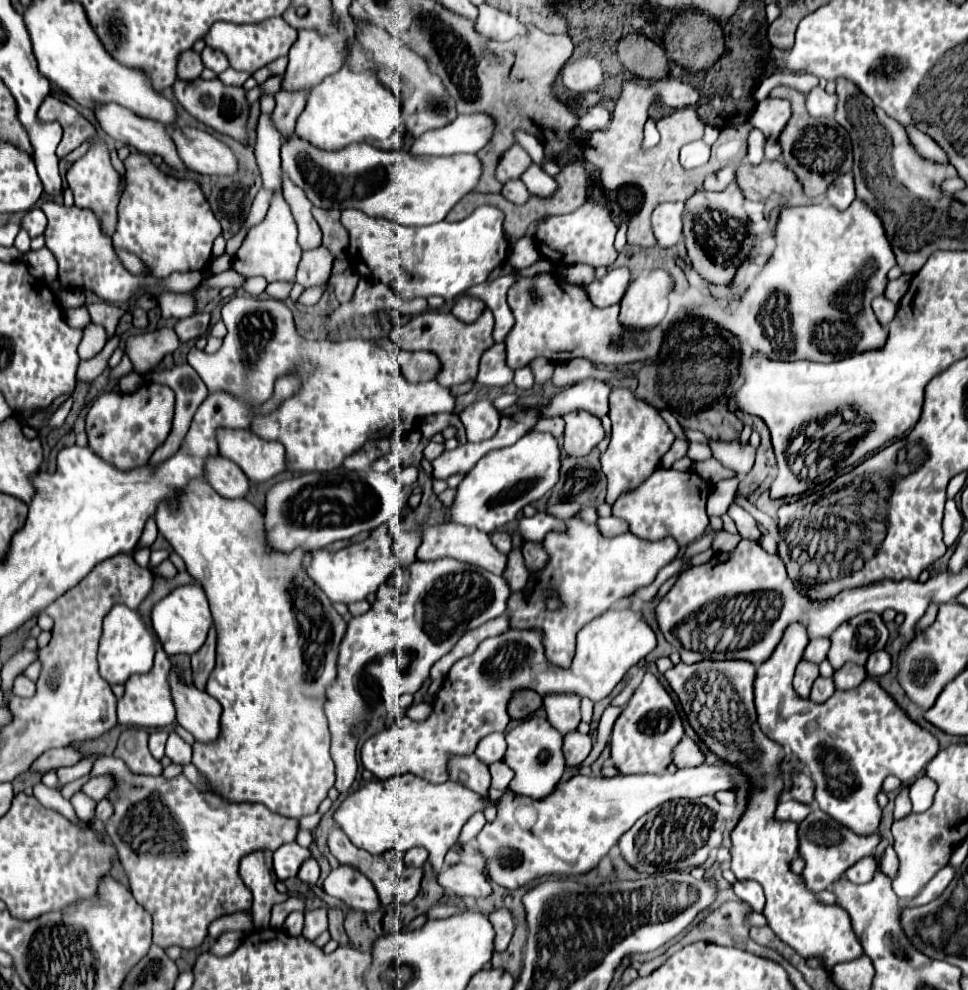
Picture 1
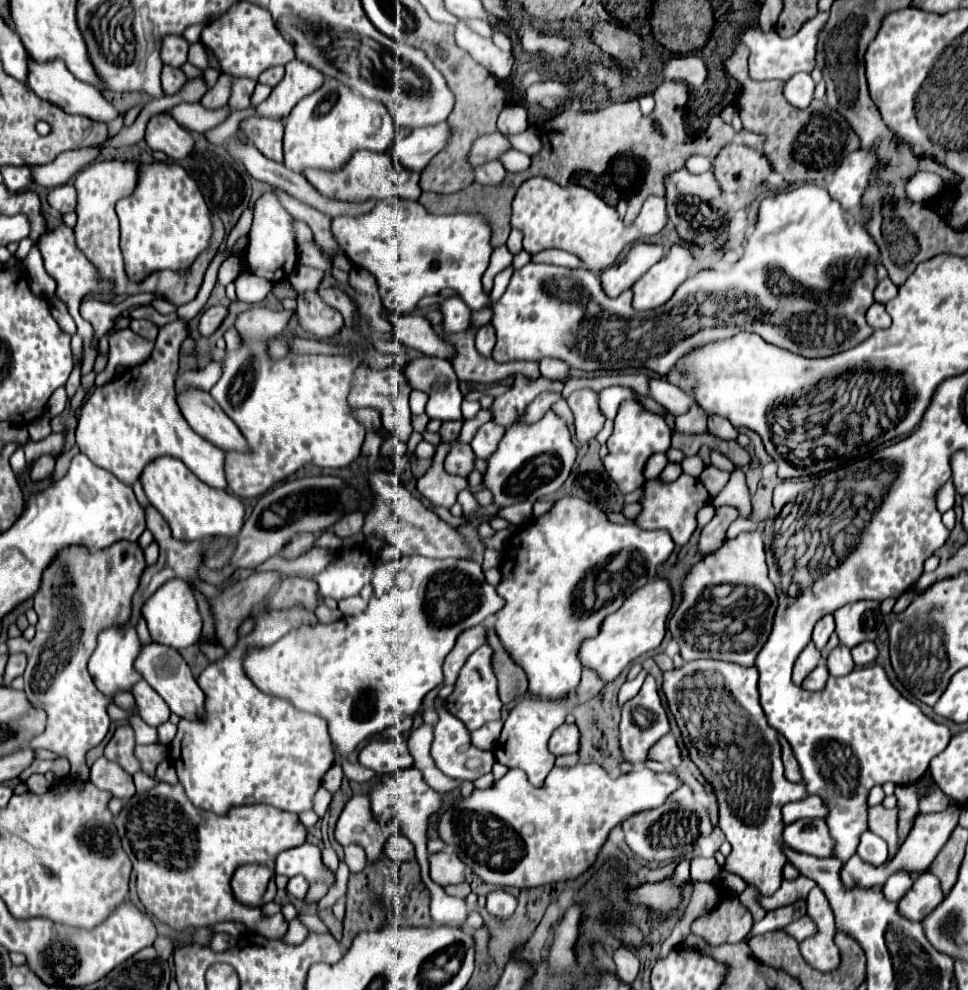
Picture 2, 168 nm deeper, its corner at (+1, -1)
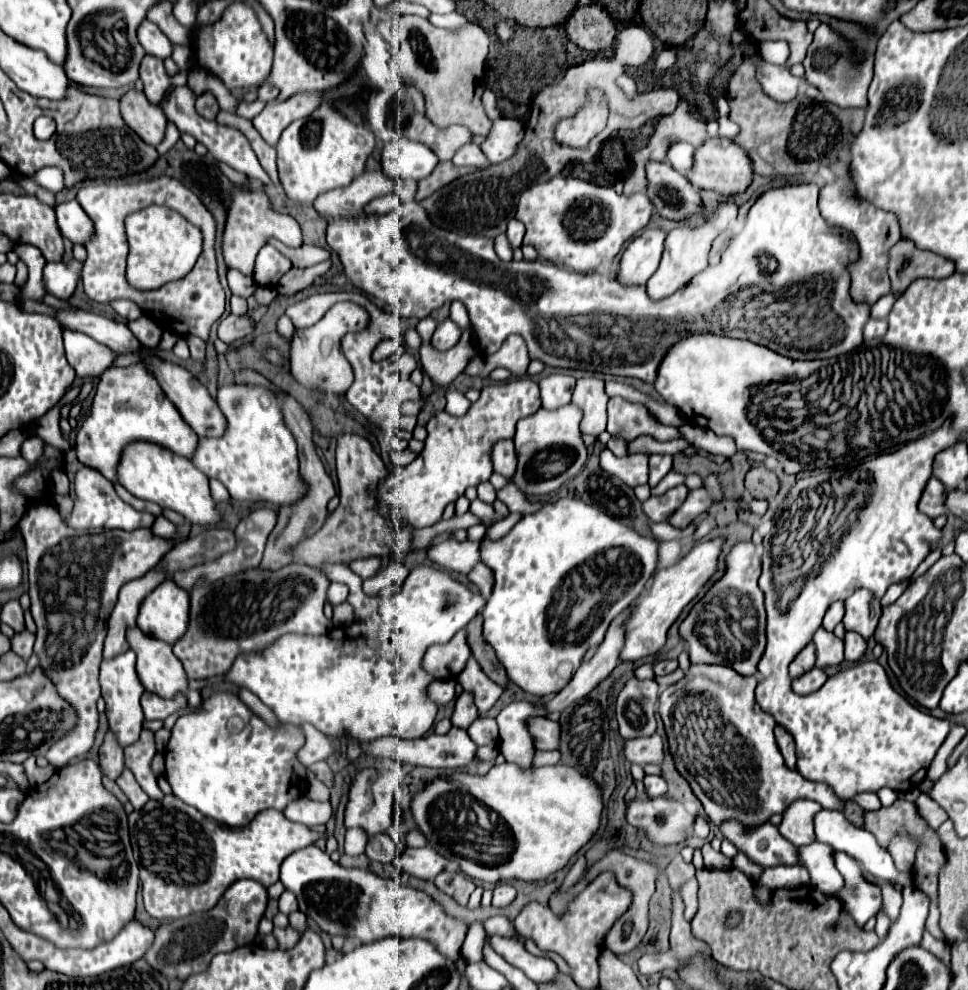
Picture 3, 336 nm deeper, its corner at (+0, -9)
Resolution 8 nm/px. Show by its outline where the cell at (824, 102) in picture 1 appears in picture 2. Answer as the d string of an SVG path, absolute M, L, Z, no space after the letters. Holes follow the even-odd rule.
M797 73L785 83L783 93L791 105L795 105L797 109L805 109L813 101L813 91L815 91L815 83L813 83L811 75Z

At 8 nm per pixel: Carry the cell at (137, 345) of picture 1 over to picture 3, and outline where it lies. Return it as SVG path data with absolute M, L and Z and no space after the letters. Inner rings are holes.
M80 307L56 309L56 321L64 329L86 333L92 339L96 339L98 343L104 343L106 347L110 347L118 353L130 353L140 347L138 339L134 339L128 325L108 319L104 315L80 309Z

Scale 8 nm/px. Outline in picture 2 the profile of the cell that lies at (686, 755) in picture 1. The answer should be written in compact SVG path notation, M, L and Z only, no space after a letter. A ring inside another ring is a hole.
M673 733L659 739L659 743L649 751L649 759L661 761L667 767L679 767L681 765L681 749L679 749Z

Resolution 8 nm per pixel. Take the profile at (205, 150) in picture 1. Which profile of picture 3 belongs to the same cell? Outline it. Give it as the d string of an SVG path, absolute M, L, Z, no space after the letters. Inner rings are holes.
M128 89L120 97L120 113L126 125L148 145L158 145L162 141L166 115L158 105L152 105L142 91Z

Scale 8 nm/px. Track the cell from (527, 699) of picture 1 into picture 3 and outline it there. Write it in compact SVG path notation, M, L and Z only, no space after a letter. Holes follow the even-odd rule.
M476 615L468 625L466 625L466 631L468 631L468 643L470 643L470 649L472 649L472 655L474 659L478 661L478 665L482 667L482 671L494 679L498 685L506 687L508 685L508 675L502 667L502 663L498 661L494 649L486 643L486 639L482 637L482 615Z

